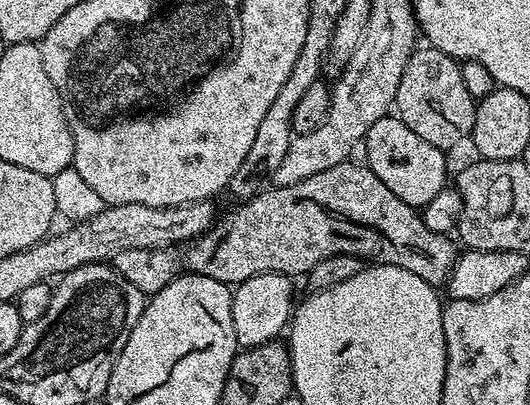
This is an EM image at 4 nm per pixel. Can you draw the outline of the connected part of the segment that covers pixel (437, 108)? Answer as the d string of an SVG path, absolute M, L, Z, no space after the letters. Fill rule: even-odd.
M418 46L413 49L411 58L407 58L407 66L403 66L399 90L393 102L397 117L411 126L423 142L431 142L431 146L450 150L460 140L468 141L472 137L477 105L473 96L467 94L461 64L435 47Z

